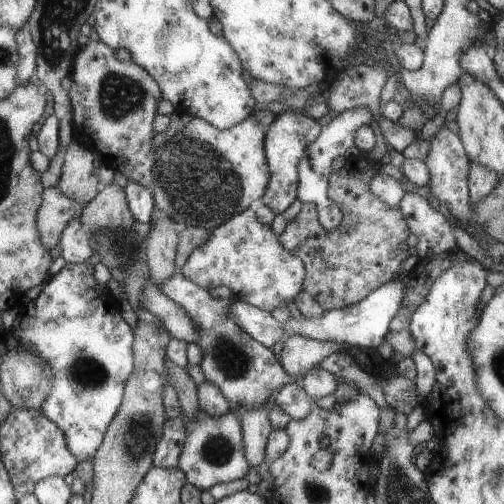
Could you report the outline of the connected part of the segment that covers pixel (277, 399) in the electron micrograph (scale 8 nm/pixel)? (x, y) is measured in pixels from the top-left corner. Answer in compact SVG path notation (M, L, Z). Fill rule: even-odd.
M288 384L281 386L274 392L270 403L277 403L284 413L287 413L293 420L301 420L313 408L314 404L305 394L300 384Z

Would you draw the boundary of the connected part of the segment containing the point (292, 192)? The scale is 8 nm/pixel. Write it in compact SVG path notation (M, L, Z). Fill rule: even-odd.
M285 110L265 128L264 153L269 171L269 180L264 193L257 200L257 204L268 206L274 214L283 212L296 197L298 181L297 163L305 154L308 144L311 144L320 133L321 121L307 117L301 112Z

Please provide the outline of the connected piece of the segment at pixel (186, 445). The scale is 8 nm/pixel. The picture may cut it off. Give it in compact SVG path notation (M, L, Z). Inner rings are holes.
M199 409L194 419L183 418L181 414L179 418L184 422L185 438L176 466L182 470L187 483L203 492L217 483L240 479L247 474L250 466L244 455L240 420L235 413L229 410L212 417Z

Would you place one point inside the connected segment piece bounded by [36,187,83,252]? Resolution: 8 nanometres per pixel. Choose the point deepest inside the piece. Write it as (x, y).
(56, 209)

